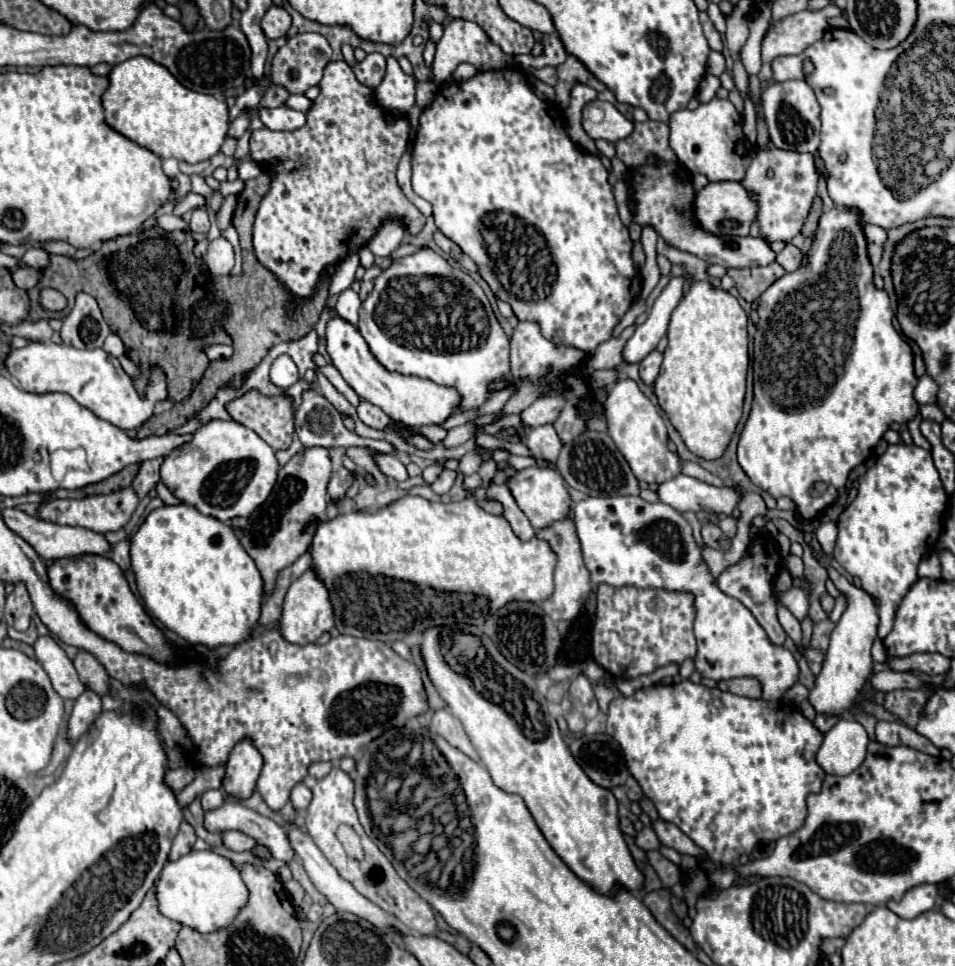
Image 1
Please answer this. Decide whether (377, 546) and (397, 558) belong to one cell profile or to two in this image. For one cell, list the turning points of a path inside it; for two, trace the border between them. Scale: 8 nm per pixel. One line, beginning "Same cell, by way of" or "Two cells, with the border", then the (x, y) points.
Same cell, by way of (389, 550)

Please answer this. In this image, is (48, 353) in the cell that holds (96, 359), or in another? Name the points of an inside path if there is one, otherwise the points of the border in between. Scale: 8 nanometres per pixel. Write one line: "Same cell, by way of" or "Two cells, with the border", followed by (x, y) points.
Same cell, by way of (72, 356)

